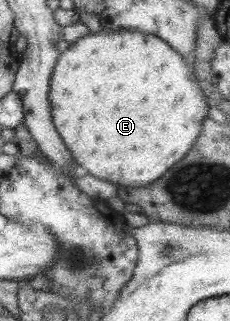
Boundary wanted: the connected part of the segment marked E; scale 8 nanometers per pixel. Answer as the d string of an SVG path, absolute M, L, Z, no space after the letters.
M108 28L95 34L91 33L71 44L66 51L62 52L52 74L50 101L56 129L79 166L99 179L114 183L123 191L126 190L126 187L130 189L132 187L146 187L146 185L154 183L154 179L160 179L168 169L176 167L176 163L180 159L184 159L192 151L192 147L195 147L196 141L204 129L204 119L210 115L210 106L206 94L200 86L199 79L196 78L194 70L188 67L185 57L179 51L176 51L161 37L142 32L130 33L130 30L122 29L110 30Z

